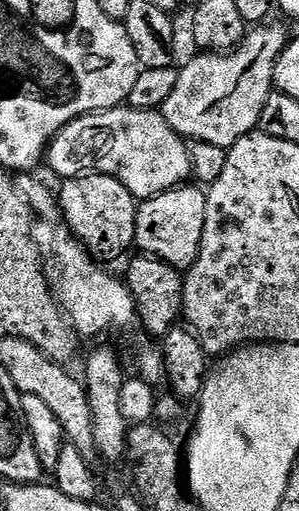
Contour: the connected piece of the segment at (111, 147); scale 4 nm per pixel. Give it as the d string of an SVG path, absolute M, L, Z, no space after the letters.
M117 108L115 110L101 110L94 114L84 114L81 118L75 118L72 122L66 123L61 130L59 130L52 139L47 151L46 151L46 166L53 170L56 174L61 174L61 179L67 180L69 178L78 178L89 172L95 172L97 174L108 174L112 178L117 178L124 187L126 187L132 197L137 200L143 200L145 198L153 198L156 194L161 194L167 190L173 190L175 186L187 183L189 179L193 177L192 171L192 151L189 143L179 134L174 128L170 128L170 124L164 119L163 113L153 112L151 110L134 110L131 108Z

